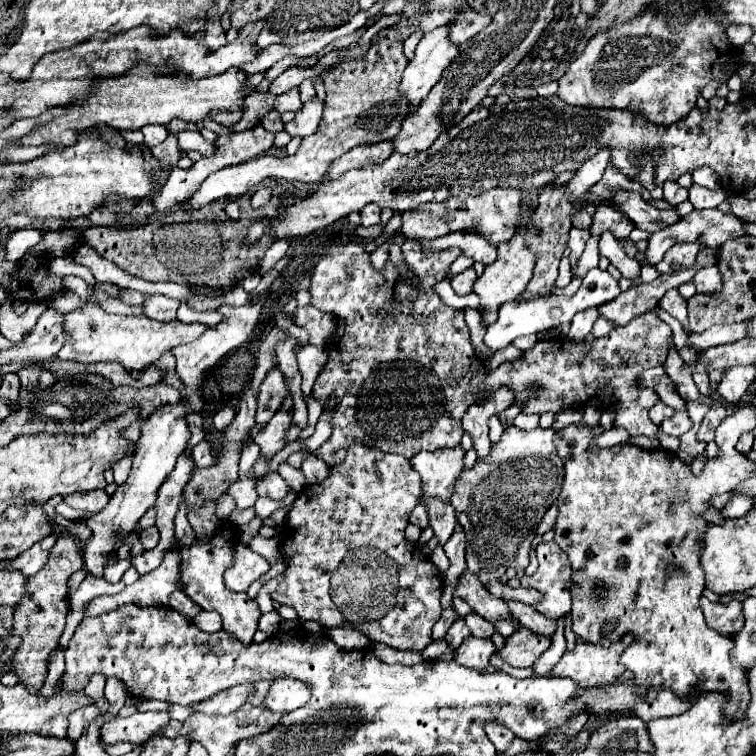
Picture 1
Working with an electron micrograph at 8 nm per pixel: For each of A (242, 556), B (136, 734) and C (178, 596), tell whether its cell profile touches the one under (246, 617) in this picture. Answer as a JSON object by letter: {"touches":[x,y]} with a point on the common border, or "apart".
{"A":{"touches":[226,569]},"B":"apart","C":{"touches":[190,598]}}

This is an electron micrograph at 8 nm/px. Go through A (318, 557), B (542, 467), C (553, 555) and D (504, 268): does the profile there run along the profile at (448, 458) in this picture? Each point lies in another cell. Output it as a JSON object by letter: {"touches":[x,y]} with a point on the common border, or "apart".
{"A":{"touches":[418,473]},"B":{"touches":[453,483]},"C":"apart","D":"apart"}

